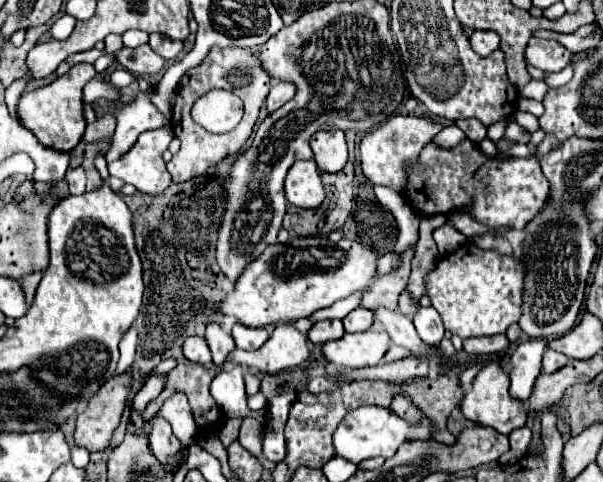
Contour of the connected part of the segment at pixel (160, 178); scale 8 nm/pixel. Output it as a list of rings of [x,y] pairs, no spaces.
[[[157,128],[157,130],[149,130],[149,132],[143,132],[137,140],[137,144],[117,162],[109,164],[109,174],[127,182],[127,184],[133,184],[139,192],[145,192],[145,194],[151,194],[151,196],[157,196],[161,194],[173,180],[165,168],[165,162],[161,158],[163,150],[167,150],[169,142],[173,140],[173,130],[171,128]]]

